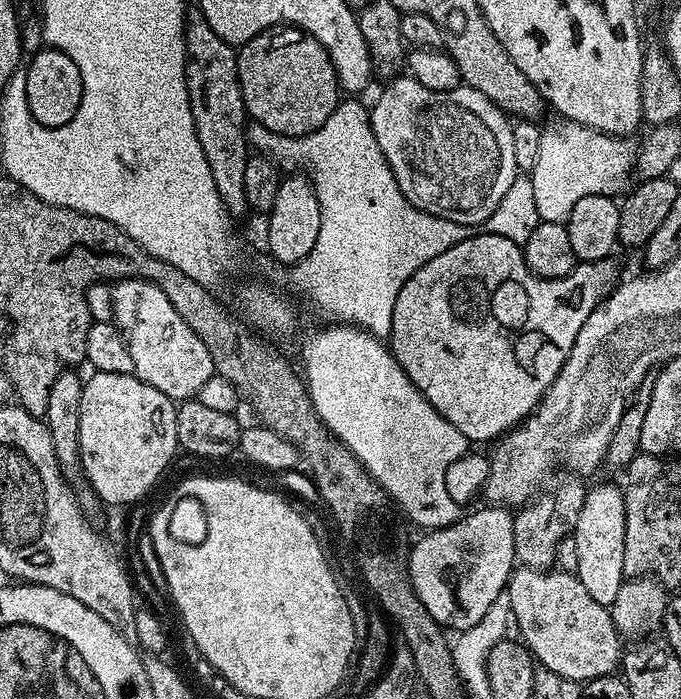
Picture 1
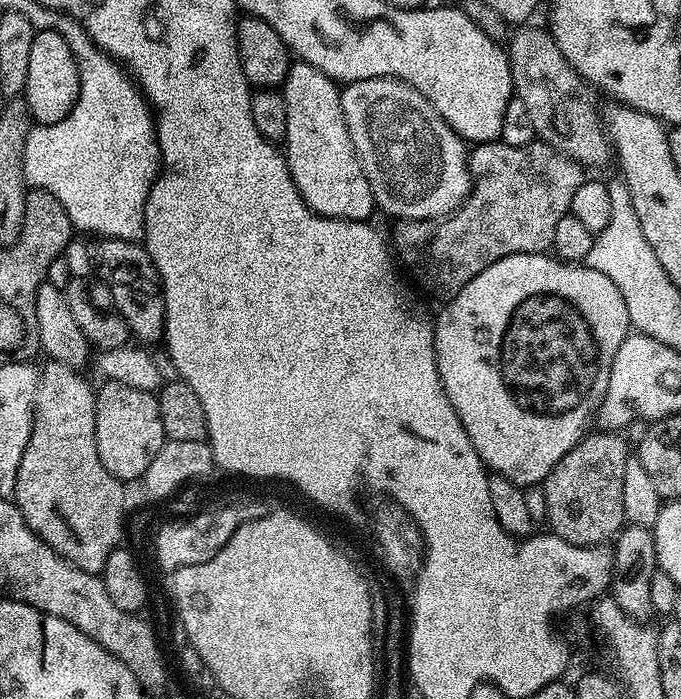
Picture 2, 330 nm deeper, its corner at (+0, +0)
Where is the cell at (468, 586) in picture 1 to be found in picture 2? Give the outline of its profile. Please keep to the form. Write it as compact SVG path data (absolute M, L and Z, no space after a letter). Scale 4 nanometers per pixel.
M535 252L534 254L510 254L494 266L486 266L482 274L470 278L456 296L447 301L444 313L435 317L436 325L436 365L438 374L442 378L442 388L448 395L452 409L458 414L462 426L472 443L472 451L480 455L480 461L485 469L495 475L510 478L510 482L521 486L540 486L544 479L558 466L560 459L570 449L584 439L589 431L588 423L593 423L600 403L604 400L606 386L610 382L610 366L614 366L614 354L618 354L618 346L630 335L628 311L622 294L618 294L618 286L606 278L606 274L598 274L598 270L587 266L565 264L559 258L548 254Z

